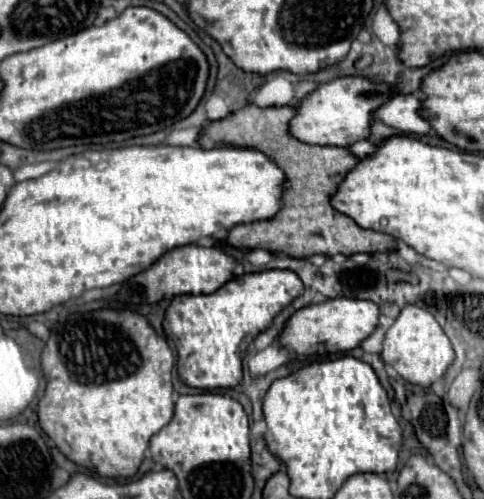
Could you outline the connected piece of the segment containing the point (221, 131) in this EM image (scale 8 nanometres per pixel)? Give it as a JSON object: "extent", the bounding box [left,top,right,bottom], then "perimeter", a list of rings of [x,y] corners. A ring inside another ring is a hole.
{"extent":[198,103,396,259],"perimeter":[[[248,103],[246,107],[236,109],[228,117],[212,121],[202,129],[202,135],[198,137],[202,149],[214,149],[222,145],[258,149],[268,155],[268,159],[274,161],[286,175],[280,211],[272,219],[232,227],[228,231],[226,243],[236,249],[258,247],[296,259],[306,259],[316,253],[322,253],[326,257],[342,253],[348,257],[354,253],[376,253],[396,249],[396,241],[390,235],[372,229],[362,229],[352,219],[330,207],[330,197],[334,195],[344,175],[356,165],[356,157],[346,147],[322,147],[300,143],[288,133],[288,121],[292,117],[294,107],[260,109]]]}

